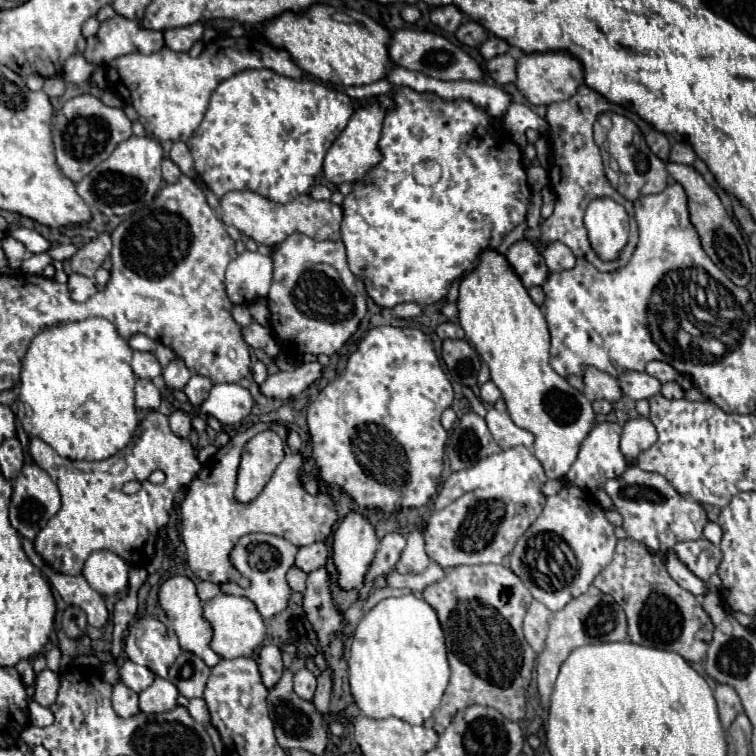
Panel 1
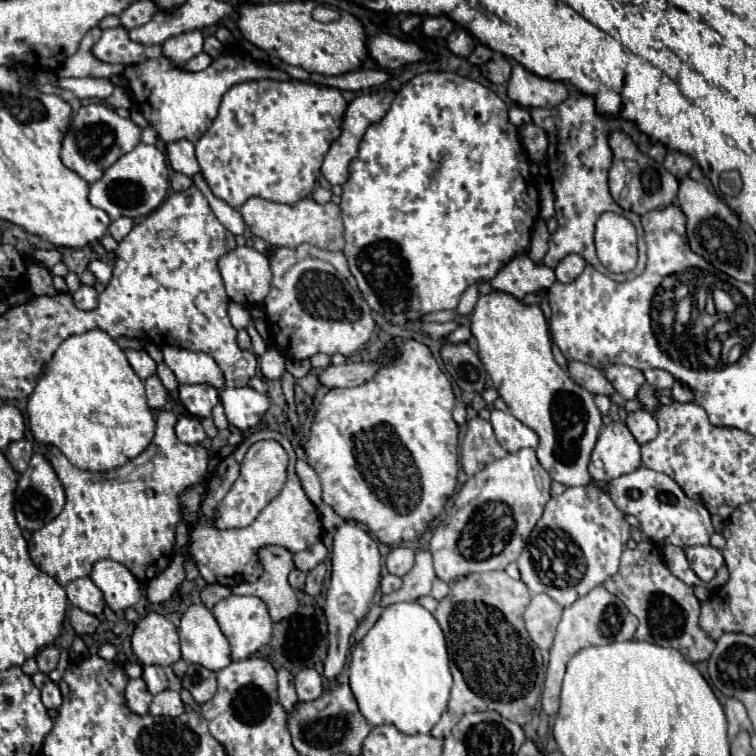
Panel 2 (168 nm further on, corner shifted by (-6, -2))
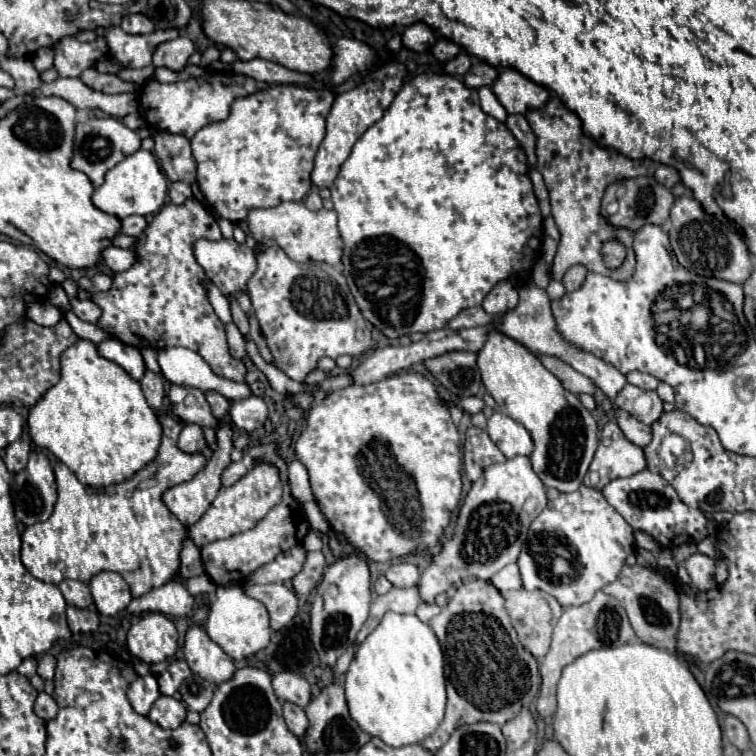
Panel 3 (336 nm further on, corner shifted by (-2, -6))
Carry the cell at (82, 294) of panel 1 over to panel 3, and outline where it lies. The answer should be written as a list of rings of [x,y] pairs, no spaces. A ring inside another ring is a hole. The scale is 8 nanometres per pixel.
[[[72,298],[70,304],[72,304],[72,312],[74,312],[80,320],[90,322],[90,324],[96,324],[96,322],[98,322],[98,318],[100,318],[100,308],[98,308],[92,300]]]

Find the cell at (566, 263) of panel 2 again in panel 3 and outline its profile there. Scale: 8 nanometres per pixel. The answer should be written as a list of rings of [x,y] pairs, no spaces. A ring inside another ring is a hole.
[[[572,266],[566,274],[564,274],[564,286],[566,286],[566,292],[574,292],[578,290],[578,286],[582,286],[584,278],[586,278],[586,268],[584,266]]]

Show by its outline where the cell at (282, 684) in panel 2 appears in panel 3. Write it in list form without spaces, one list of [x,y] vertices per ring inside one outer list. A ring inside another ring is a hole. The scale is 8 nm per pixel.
[[[284,702],[284,720],[286,720],[286,726],[290,728],[290,732],[302,742],[304,740],[304,734],[308,730],[308,718],[306,718],[306,712],[300,708],[300,706],[294,706],[292,702]]]

